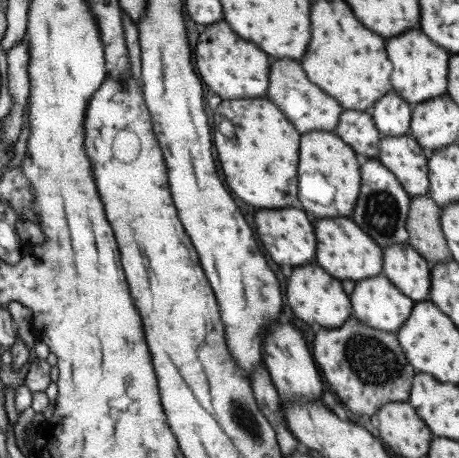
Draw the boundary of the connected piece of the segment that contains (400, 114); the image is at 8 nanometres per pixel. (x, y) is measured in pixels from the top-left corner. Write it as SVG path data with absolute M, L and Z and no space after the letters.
M392 90L370 108L374 127L382 136L408 134L412 106Z

